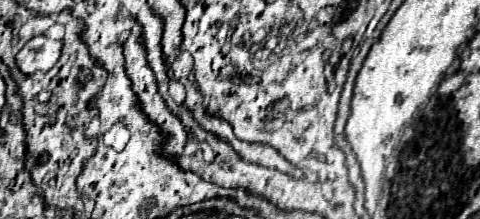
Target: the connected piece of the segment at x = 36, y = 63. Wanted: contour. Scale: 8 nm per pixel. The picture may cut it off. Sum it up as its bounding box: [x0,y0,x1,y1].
[16,35,62,75]

